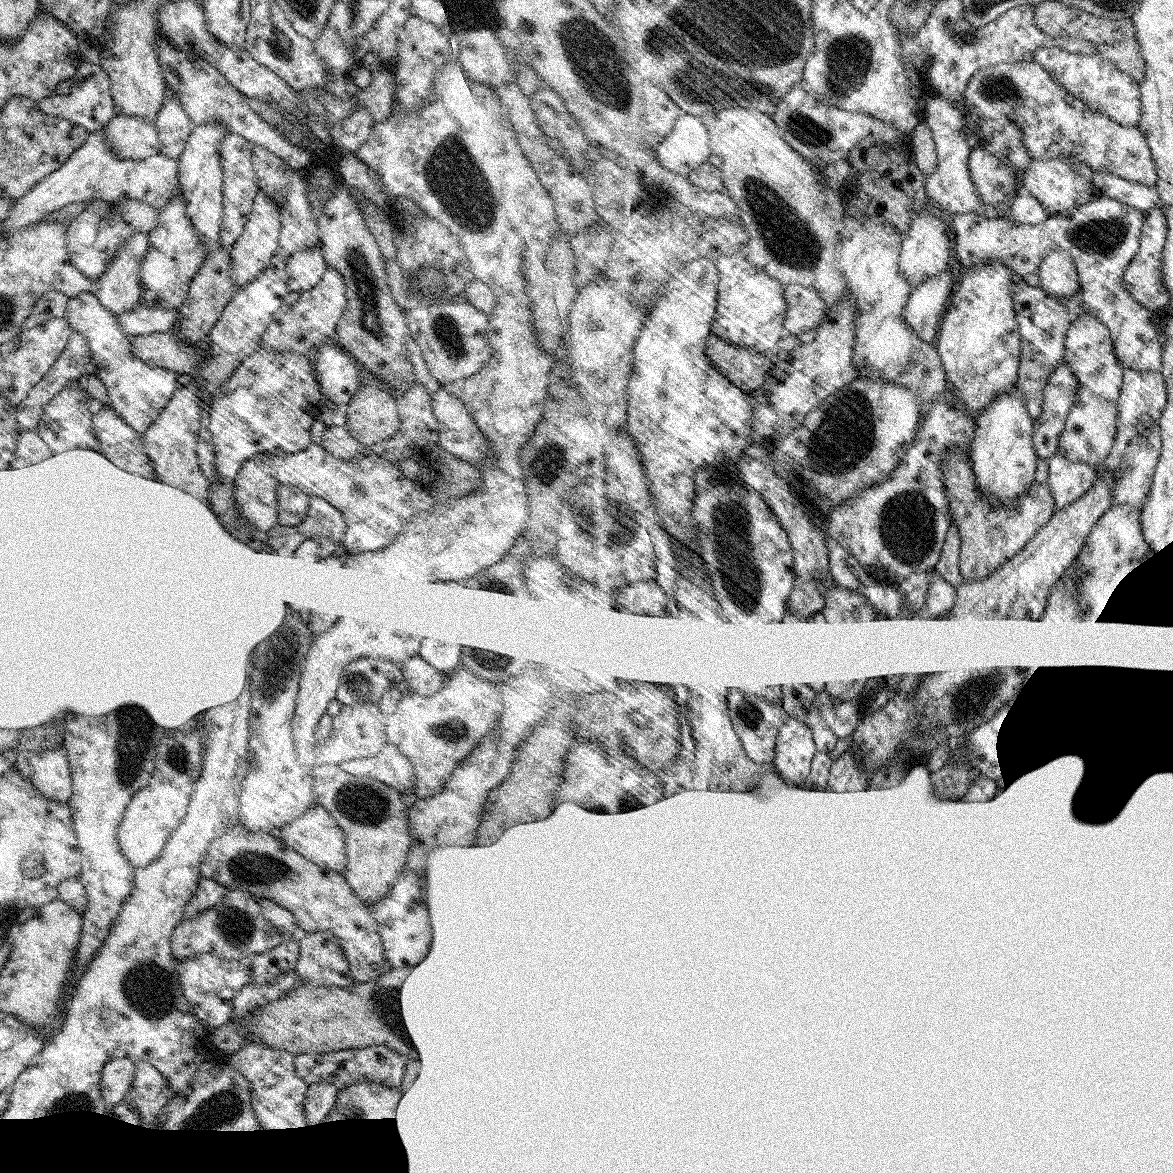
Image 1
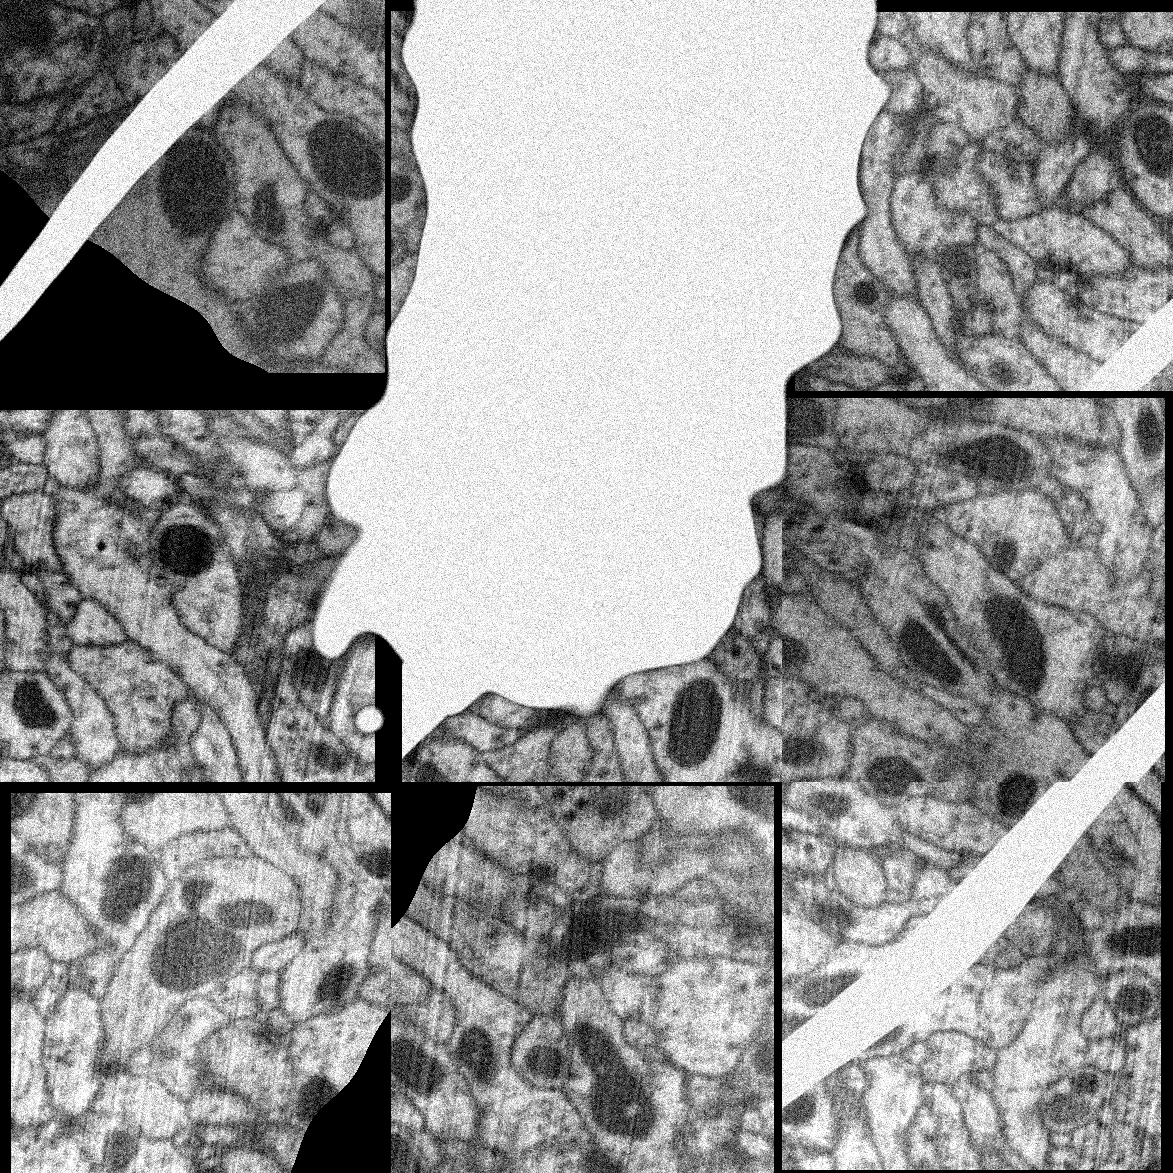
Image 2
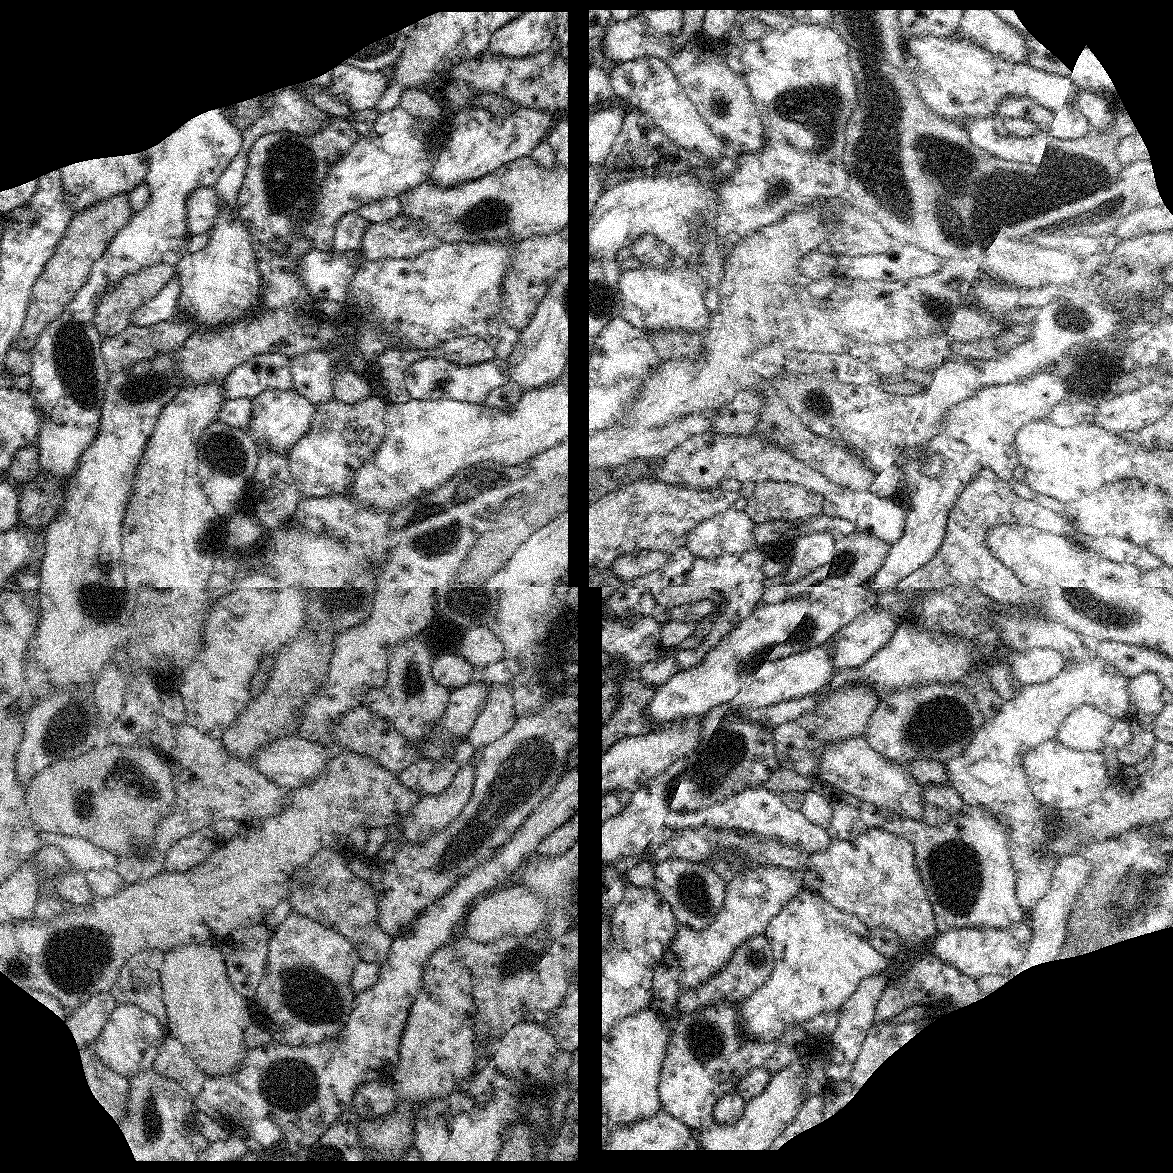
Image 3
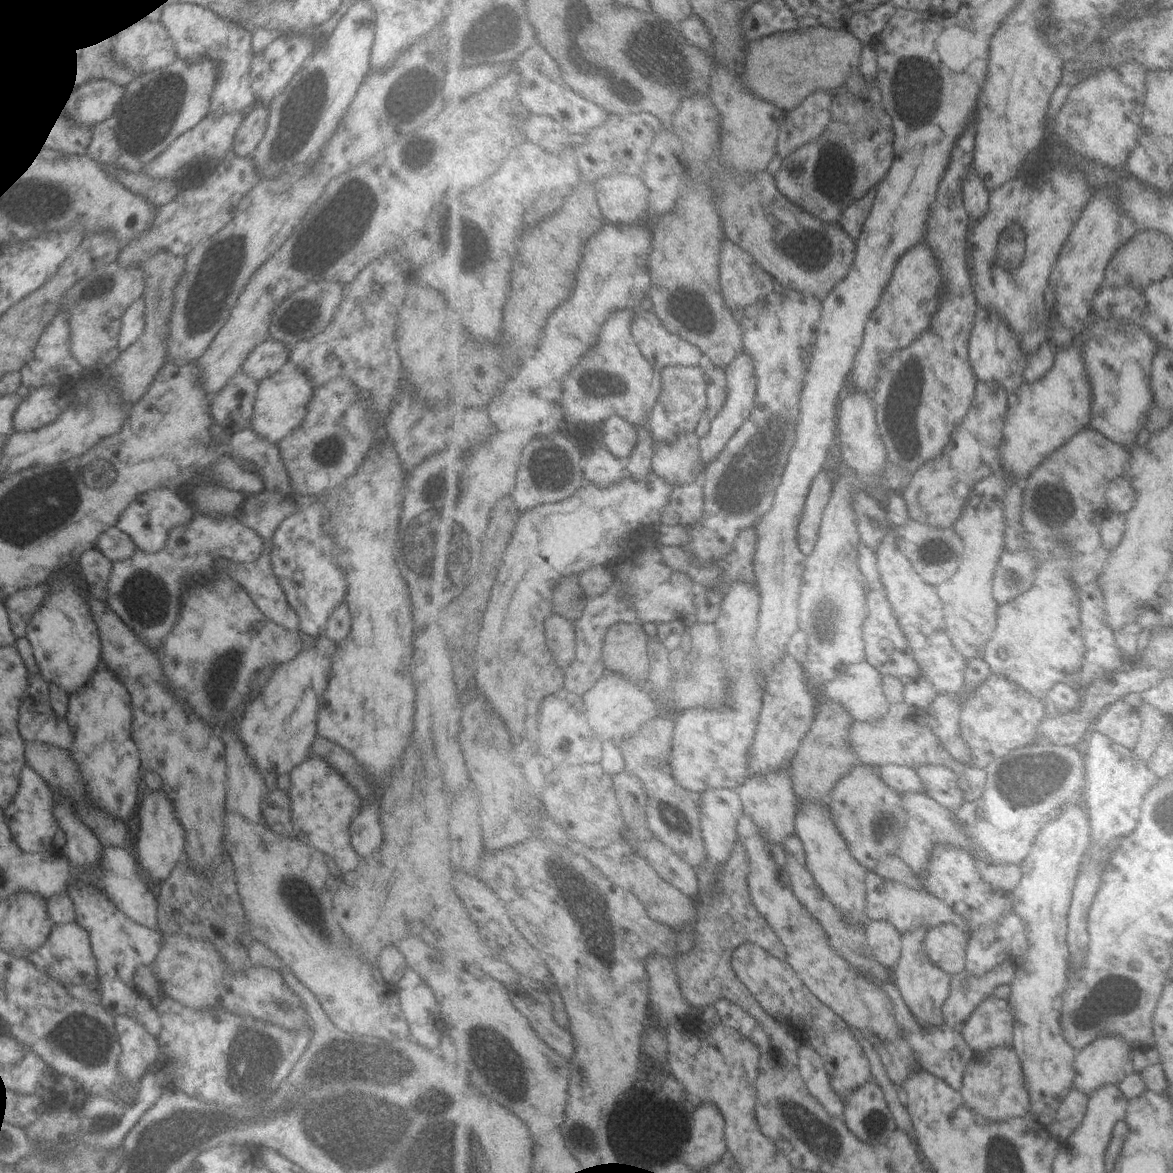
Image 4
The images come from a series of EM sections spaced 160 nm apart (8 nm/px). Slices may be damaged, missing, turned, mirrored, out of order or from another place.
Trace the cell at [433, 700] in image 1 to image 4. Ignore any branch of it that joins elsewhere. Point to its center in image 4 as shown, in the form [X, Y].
[619, 377]

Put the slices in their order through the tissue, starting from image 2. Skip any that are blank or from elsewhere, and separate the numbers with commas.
2, 1, 4, 3

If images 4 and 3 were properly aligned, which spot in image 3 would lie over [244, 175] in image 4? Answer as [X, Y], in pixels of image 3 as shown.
[62, 434]

